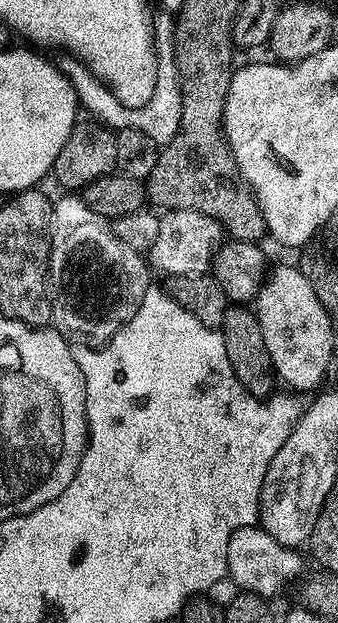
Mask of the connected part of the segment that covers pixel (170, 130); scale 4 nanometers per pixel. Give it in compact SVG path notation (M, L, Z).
M170 16L162 17L166 18L157 19L154 22L158 75L156 76L156 88L152 92L152 100L148 100L148 104L143 106L120 104L120 100L116 100L116 96L107 86L99 83L96 75L90 78L93 72L82 74L82 68L85 64L78 58L75 58L72 62L63 62L62 59L58 58L56 62L58 71L64 76L64 80L68 80L68 84L72 84L72 88L78 97L79 107L85 113L87 110L90 113L87 115L91 119L101 122L103 126L108 126L115 132L120 130L145 132L148 136L152 136L152 140L156 140L159 148L167 146L176 136L176 132L180 128L180 116L182 115L182 87L178 81L178 69L174 63L174 18Z

